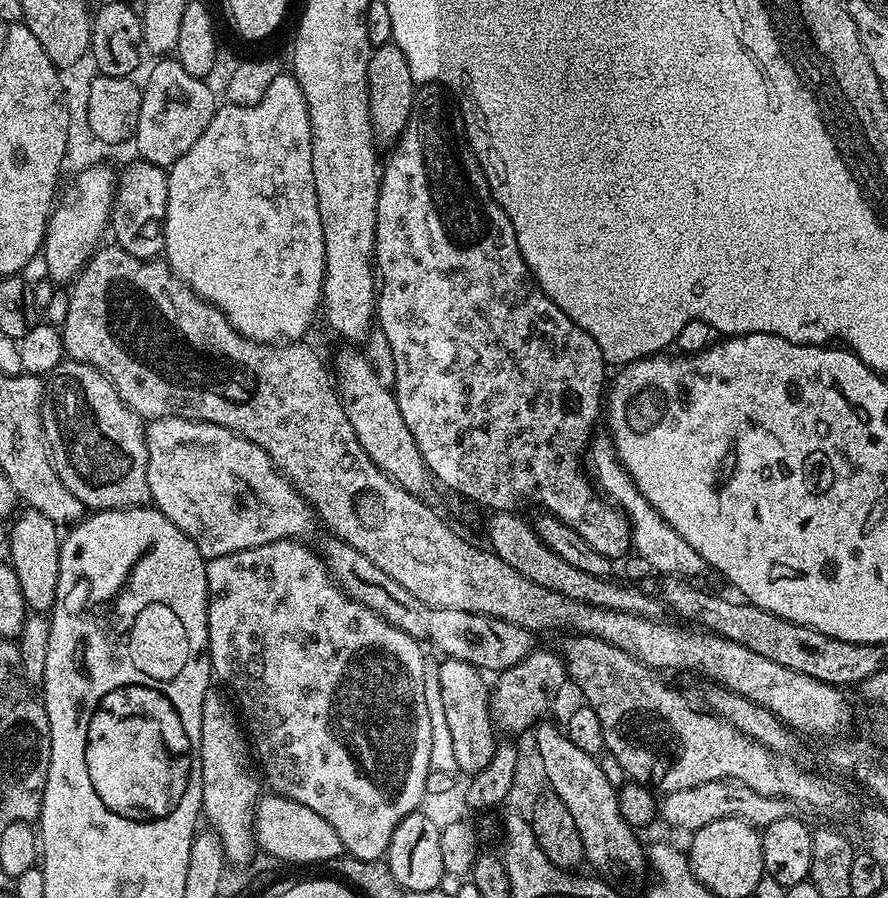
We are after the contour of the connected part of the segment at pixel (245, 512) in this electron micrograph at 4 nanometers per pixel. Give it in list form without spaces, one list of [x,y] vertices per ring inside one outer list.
[[[164,416],[147,425],[144,437],[148,447],[146,478],[151,503],[194,541],[204,557],[234,554],[275,540],[304,538],[300,536],[311,530],[314,513],[308,501],[278,471],[272,459],[244,436],[217,424]]]

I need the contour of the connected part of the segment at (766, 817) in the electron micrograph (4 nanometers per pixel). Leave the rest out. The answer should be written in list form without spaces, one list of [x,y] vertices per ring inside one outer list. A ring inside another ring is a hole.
[[[737,780],[702,782],[693,788],[667,793],[663,799],[658,804],[659,819],[664,819],[672,828],[688,828],[687,830],[710,826],[710,822],[718,818],[743,818],[746,822],[755,824],[757,829],[763,830],[770,826],[770,822],[778,822],[778,818],[786,818],[794,812],[791,800],[779,800],[777,796],[758,794],[758,790],[752,790],[750,786]]]

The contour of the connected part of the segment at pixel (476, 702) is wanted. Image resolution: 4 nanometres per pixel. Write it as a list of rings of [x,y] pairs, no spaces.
[[[444,658],[440,660],[439,689],[441,690],[443,713],[446,714],[446,723],[449,727],[450,742],[452,743],[452,747],[454,748],[454,757],[457,763],[456,772],[460,774],[465,772],[465,777],[468,778],[476,776],[479,774],[480,771],[486,769],[486,766],[489,765],[490,760],[494,758],[494,752],[496,750],[496,745],[498,743],[497,733],[494,731],[492,727],[492,715],[490,714],[490,710],[488,709],[488,697],[490,695],[490,688],[487,683],[484,685],[483,678],[485,679],[485,677],[482,675],[481,669],[476,668],[475,666],[473,666],[473,664],[467,664],[466,662],[462,662],[461,660],[453,660],[451,658]]]

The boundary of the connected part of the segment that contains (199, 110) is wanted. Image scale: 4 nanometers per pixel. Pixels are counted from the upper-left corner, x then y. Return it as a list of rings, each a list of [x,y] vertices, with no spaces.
[[[162,58],[153,63],[153,70],[142,86],[142,106],[134,137],[137,155],[150,164],[169,168],[186,154],[202,136],[218,107],[218,98],[201,78],[187,74],[174,58]]]

